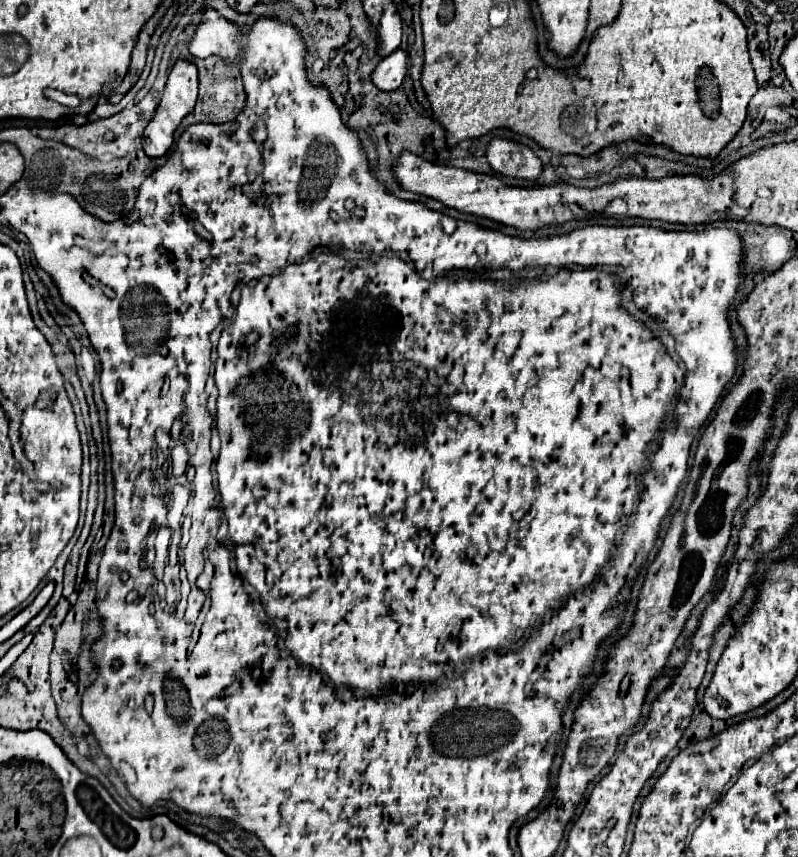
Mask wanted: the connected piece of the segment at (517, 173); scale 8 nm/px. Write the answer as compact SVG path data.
M494 137L486 147L486 159L500 175L512 175L518 179L536 181L542 171L542 161L536 153L518 141Z

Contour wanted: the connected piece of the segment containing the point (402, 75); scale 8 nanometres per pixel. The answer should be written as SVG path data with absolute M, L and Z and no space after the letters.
M396 49L394 53L390 53L388 57L384 57L380 61L380 65L376 67L376 71L372 73L372 81L378 89L382 91L392 91L396 87L400 87L400 83L406 79L410 71L410 59L408 53L404 49Z

